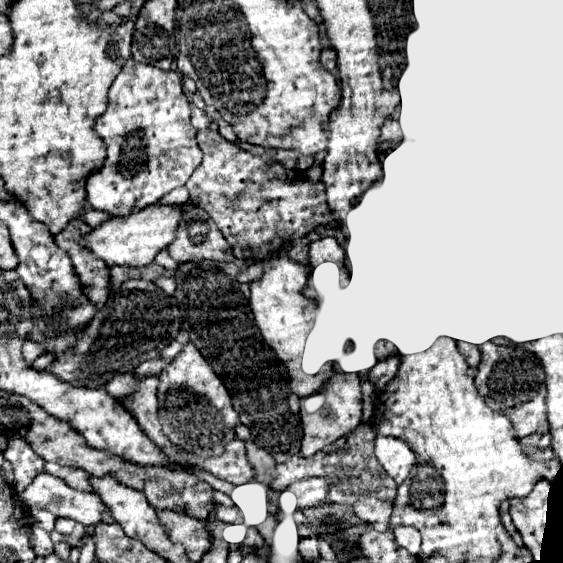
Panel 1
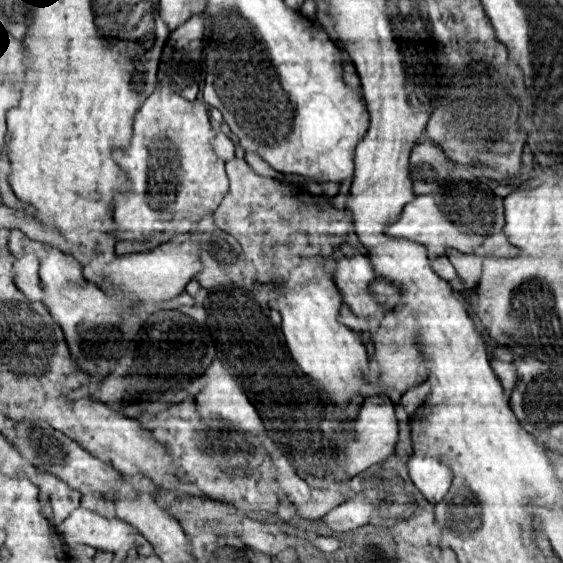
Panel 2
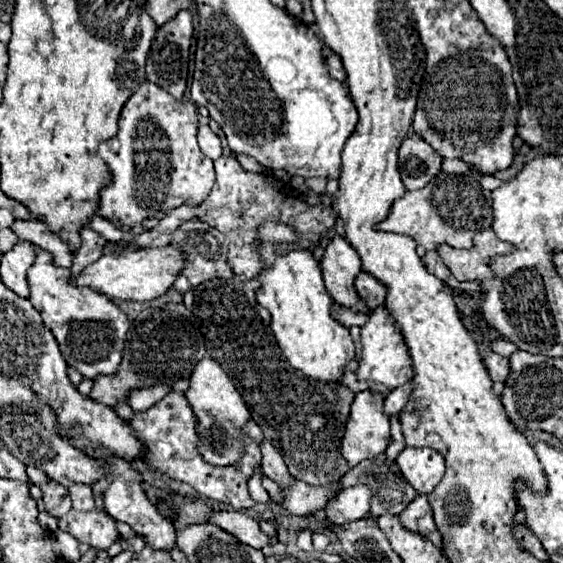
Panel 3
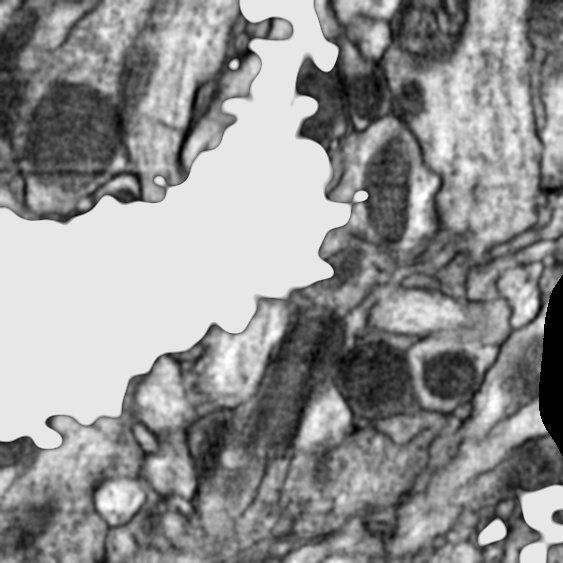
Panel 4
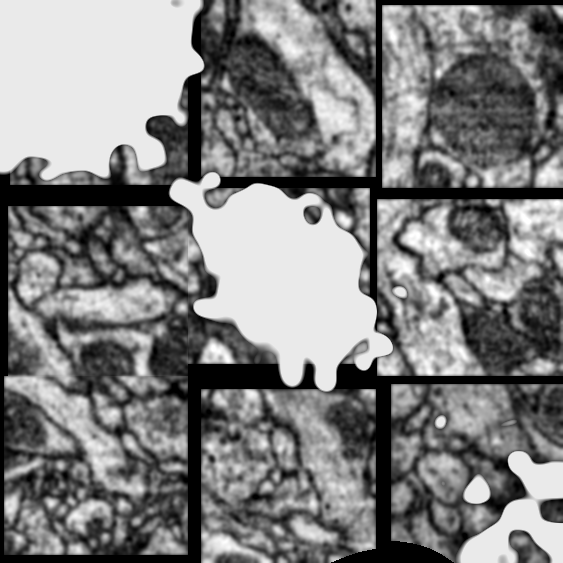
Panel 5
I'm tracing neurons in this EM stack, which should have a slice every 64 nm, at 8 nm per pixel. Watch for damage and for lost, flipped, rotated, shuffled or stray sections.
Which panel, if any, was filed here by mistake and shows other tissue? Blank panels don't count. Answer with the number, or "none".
none

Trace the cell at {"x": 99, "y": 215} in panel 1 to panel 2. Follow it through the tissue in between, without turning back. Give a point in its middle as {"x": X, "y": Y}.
{"x": 125, "y": 246}

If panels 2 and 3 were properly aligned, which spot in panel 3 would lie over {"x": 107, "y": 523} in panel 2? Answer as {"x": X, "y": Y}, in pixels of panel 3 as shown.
{"x": 99, "y": 521}

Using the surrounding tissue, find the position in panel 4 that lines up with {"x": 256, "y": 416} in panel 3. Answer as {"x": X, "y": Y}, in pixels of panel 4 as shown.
{"x": 283, "y": 451}

